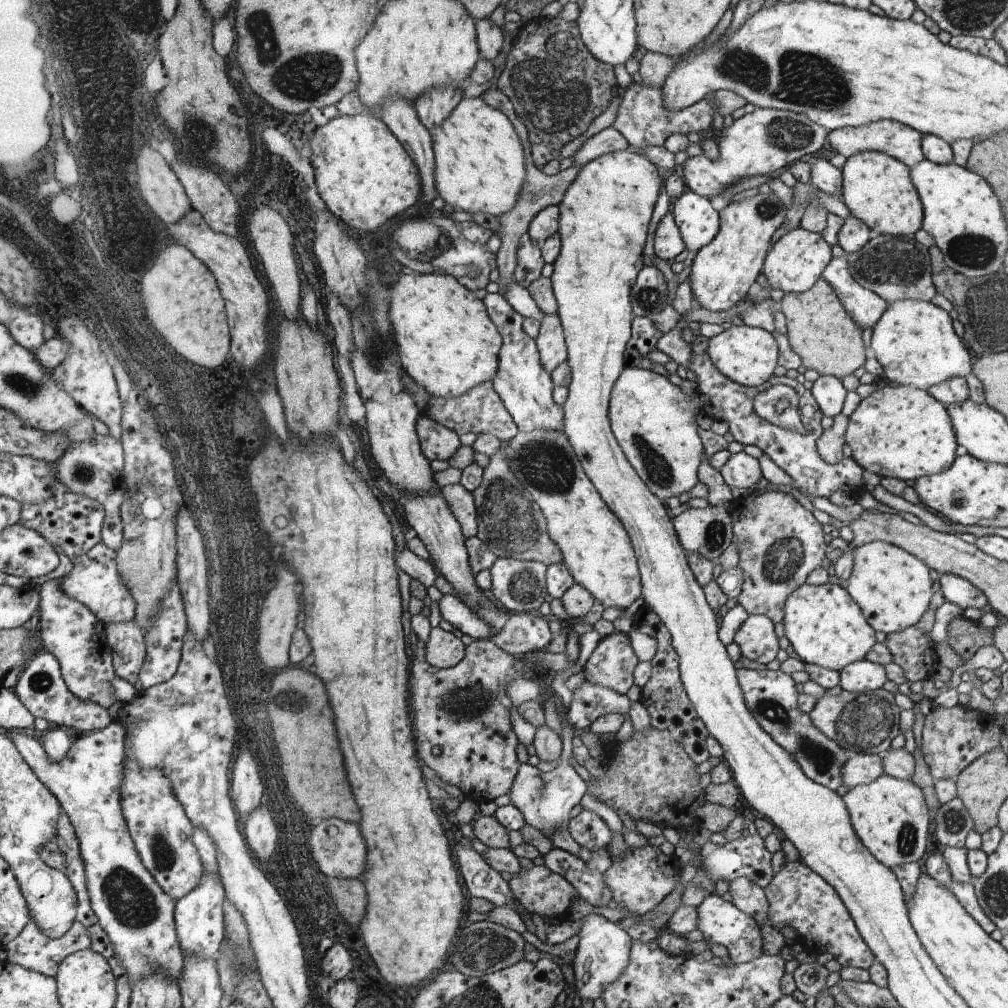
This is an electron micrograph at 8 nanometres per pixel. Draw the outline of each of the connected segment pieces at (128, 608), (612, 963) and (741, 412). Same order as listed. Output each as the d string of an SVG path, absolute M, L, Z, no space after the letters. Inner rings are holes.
M101 540L96 546L71 559L73 568L62 578L61 589L74 600L85 604L105 626L112 623L129 623L136 618L137 603L117 568L117 551Z
M592 914L585 920L579 932L580 942L576 950L573 969L575 971L575 990L582 999L603 996L607 988L618 981L629 965L632 946L631 936L617 923L608 921L602 915Z
M691 354L689 373L694 375L694 382L698 383L697 391L700 402L704 406L704 414L713 420L726 422L734 441L740 444L756 445L762 452L770 457L792 480L795 487L802 493L813 497L829 498L831 494L840 490L854 499L858 499L863 488L863 469L850 457L843 457L845 433L849 418L844 414L834 417L834 425L830 430L824 431L821 426L823 413L820 411L811 390L806 390L796 379L786 376L770 376L764 384L758 387L746 387L723 376L712 363L710 356L703 354ZM772 384L784 384L794 388L799 397L801 422L807 429L807 434L799 434L791 429L785 429L776 424L763 420L753 408L755 397Z

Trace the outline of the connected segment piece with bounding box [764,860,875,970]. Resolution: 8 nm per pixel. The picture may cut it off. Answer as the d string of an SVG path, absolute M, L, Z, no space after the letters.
M801 860L786 862L765 890L769 902L769 922L774 928L780 930L782 927L792 927L798 933L798 942L811 950L812 953L822 954L830 952L834 955L842 967L858 967L869 970L875 962L874 954L860 936L854 919L838 896L838 893L817 872L814 872Z

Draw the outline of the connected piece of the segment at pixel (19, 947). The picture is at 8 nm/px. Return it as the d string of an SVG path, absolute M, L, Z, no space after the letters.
M31 920L26 928L12 942L6 946L7 961L13 965L20 965L22 968L30 969L51 977L56 976L60 963L69 954L78 952L79 950L91 946L90 935L87 935L85 926L75 920L70 930L63 934L60 938L49 939L36 924L35 920Z

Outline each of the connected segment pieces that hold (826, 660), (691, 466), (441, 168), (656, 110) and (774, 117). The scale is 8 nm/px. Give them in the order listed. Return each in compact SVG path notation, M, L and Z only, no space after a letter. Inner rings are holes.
M804 584L790 594L784 604L786 638L804 663L815 664L840 672L851 662L865 659L877 643L876 632L866 621L860 606L844 586Z
M626 366L613 388L609 421L614 437L641 480L662 502L690 492L699 482L697 473L704 451L695 424L699 406L682 394L680 387L652 370Z
M481 97L464 98L450 114L450 118L432 130L434 157L437 170L434 181L437 194L454 210L467 213L484 213L496 218L507 214L517 204L518 194L524 185L526 173L526 154L516 128L499 109L488 106Z
M637 75L633 77L633 82L630 87L625 90L624 98L618 107L618 116L613 126L626 138L628 149L640 156L644 154L644 148L648 146L663 147L665 141L674 133L682 133L684 135L690 132L706 135L712 127L714 116L720 113L722 117L732 115L734 110L744 108L746 100L742 96L738 96L736 92L730 90L718 90L710 100L702 98L698 103L674 112L668 110L664 102L662 102L662 89L656 86L646 86L642 84L641 78Z
M757 107L754 112L734 120L729 128L723 128L720 133L720 136L716 139L719 151L718 159L710 160L703 153L699 156L689 157L682 166L687 190L705 198L720 195L737 179L770 174L771 172L776 172L776 170L782 170L784 166L792 164L792 162L803 156L821 151L829 134L822 126L818 126L818 124L808 120L804 114Z

